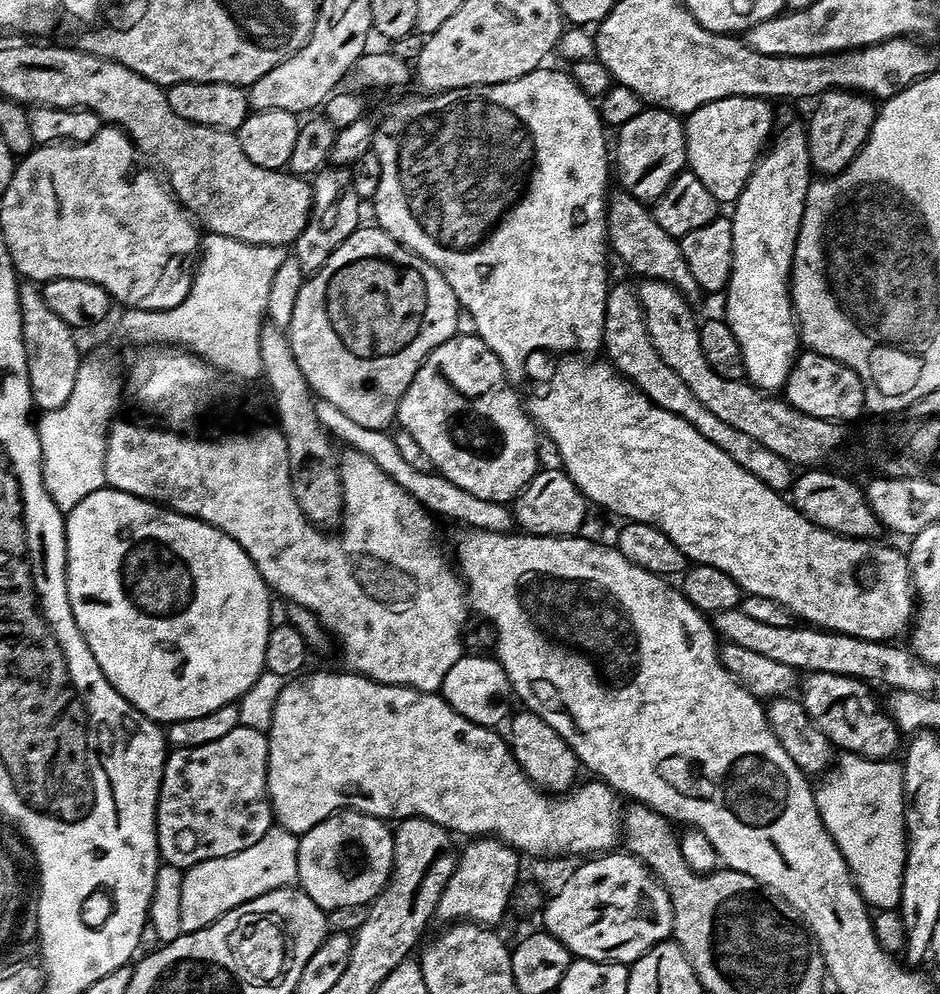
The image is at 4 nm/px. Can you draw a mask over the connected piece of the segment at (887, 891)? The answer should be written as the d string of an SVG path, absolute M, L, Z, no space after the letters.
M855 754L841 757L823 777L825 780L820 788L818 784L815 789L820 817L834 838L842 858L848 863L852 880L864 897L865 904L876 910L895 909L900 903L906 847L904 774L901 765L891 759L871 760L869 756Z

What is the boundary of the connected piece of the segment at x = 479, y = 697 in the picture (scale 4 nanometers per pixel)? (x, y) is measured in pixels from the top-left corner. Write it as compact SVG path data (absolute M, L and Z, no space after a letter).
M486 654L461 655L460 660L454 662L450 670L446 670L446 678L442 682L440 692L445 702L454 710L458 710L462 718L487 728L496 728L509 719L513 711L514 693L510 678L499 660L491 655L484 655Z

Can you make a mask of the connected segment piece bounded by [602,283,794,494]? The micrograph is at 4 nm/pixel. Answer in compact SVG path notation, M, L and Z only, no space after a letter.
M613 283L608 289L602 348L605 353L608 351L607 359L612 367L642 394L649 396L659 408L686 418L686 422L690 422L690 426L694 426L694 430L698 430L702 438L726 450L726 454L730 454L734 462L738 462L750 474L766 482L766 486L770 486L774 491L784 494L791 489L794 483L794 468L786 458L778 458L774 450L766 450L766 446L762 446L762 442L754 442L750 434L742 434L742 430L734 430L734 426L729 426L728 423L722 422L722 418L710 414L710 410L706 410L706 406L702 406L702 402L698 402L694 394L690 394L690 386L686 386L686 382L682 382L682 378L678 378L678 374L674 374L674 370L670 370L670 366L662 362L658 350L654 350L654 342L650 342L650 334L644 325L640 294L633 285L631 288L628 284Z

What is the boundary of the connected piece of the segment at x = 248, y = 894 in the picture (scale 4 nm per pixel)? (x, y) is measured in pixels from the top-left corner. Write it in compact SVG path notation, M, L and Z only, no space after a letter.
M273 826L254 842L254 846L246 846L246 850L238 850L238 854L230 854L226 858L210 858L206 862L198 862L184 872L182 878L182 932L193 932L210 926L222 914L266 894L270 890L286 888L297 883L298 846L297 833L279 826Z

